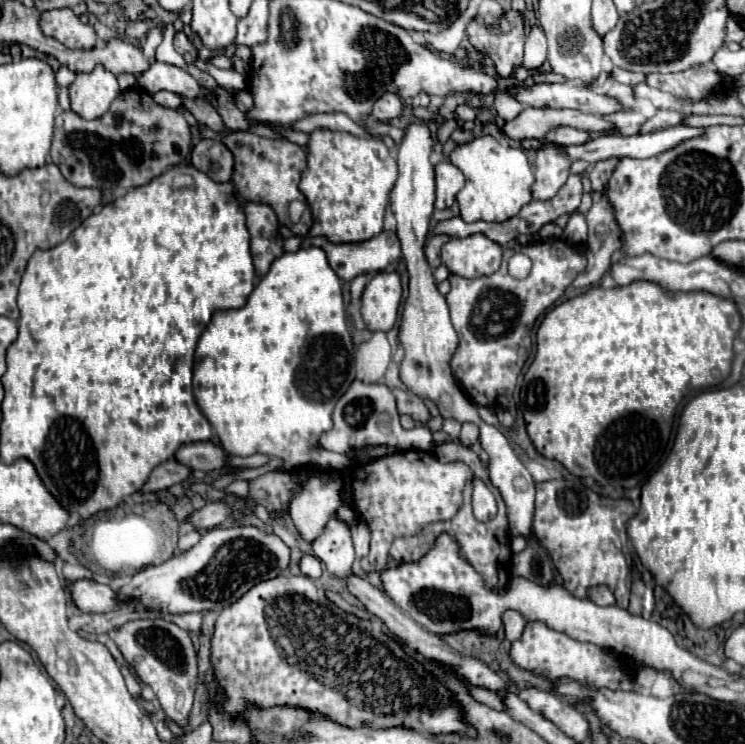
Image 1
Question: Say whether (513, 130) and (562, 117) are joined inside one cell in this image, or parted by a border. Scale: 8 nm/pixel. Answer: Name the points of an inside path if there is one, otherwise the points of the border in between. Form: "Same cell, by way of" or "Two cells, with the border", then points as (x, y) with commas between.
Same cell, by way of (537, 117)

